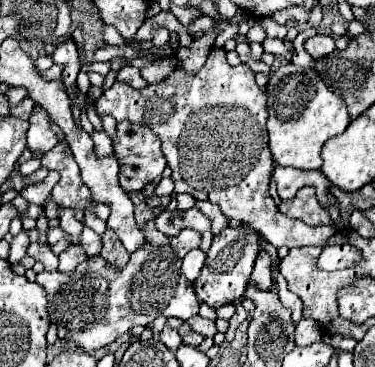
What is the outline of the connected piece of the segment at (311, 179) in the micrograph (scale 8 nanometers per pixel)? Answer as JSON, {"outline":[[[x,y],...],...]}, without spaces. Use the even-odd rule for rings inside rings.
{"outline":[[[277,166],[273,172],[273,180],[277,184],[277,194],[281,200],[289,200],[303,186],[315,186],[320,204],[330,205],[340,211],[339,202],[327,190],[327,178],[321,170],[297,170],[297,168],[281,168]]]}

